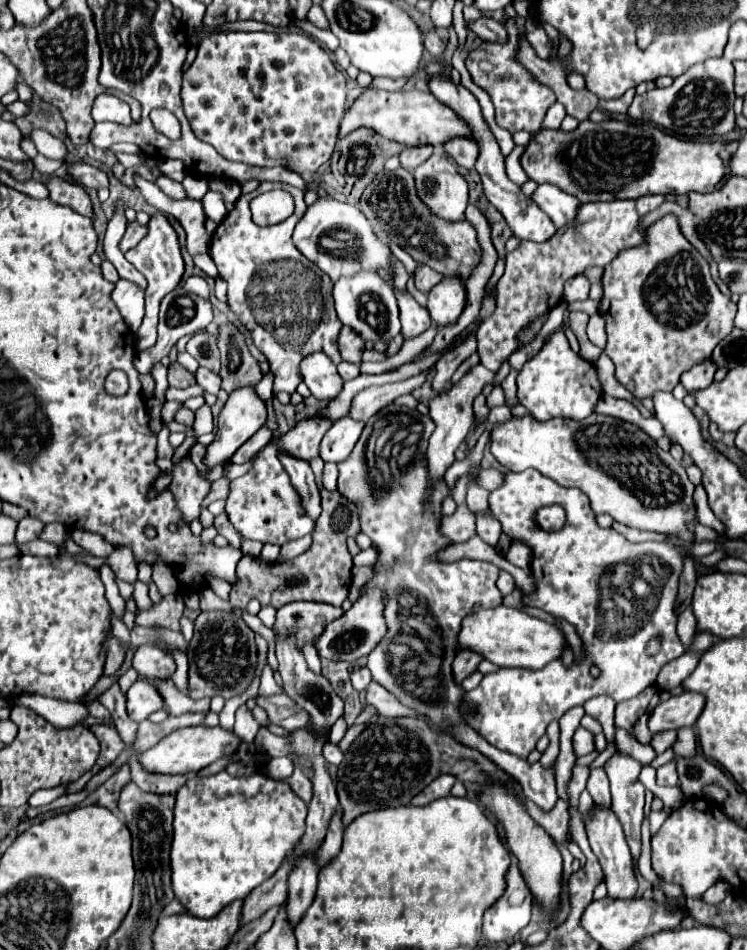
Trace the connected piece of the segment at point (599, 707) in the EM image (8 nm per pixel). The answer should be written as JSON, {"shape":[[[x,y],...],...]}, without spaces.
{"shape":[[[599,695],[589,699],[585,705],[585,713],[597,717],[603,725],[603,733],[607,737],[607,741],[611,741],[615,737],[615,727],[613,727],[613,711],[615,711],[615,701],[609,695]]]}

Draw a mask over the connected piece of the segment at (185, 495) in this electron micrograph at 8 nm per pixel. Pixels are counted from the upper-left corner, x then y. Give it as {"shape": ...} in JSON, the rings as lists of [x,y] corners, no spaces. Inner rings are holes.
{"shape":[[[189,453],[173,467],[171,491],[177,497],[177,507],[181,509],[185,521],[193,521],[201,513],[201,503],[211,489],[211,481],[201,477],[199,469],[193,465]]]}

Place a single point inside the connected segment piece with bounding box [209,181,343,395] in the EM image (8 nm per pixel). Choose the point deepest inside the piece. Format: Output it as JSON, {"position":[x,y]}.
{"position":[284,300]}

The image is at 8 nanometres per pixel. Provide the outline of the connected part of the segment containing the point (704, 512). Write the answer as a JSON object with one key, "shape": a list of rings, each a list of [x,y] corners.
{"shape":[[[697,487],[697,489],[695,489],[695,505],[697,505],[697,511],[699,511],[699,513],[697,513],[699,523],[715,529],[715,531],[721,533],[721,535],[725,535],[725,525],[723,525],[723,521],[719,521],[719,519],[715,517],[715,513],[709,509],[707,501],[703,499],[703,495],[705,495],[705,489],[703,489],[703,487]]]}

